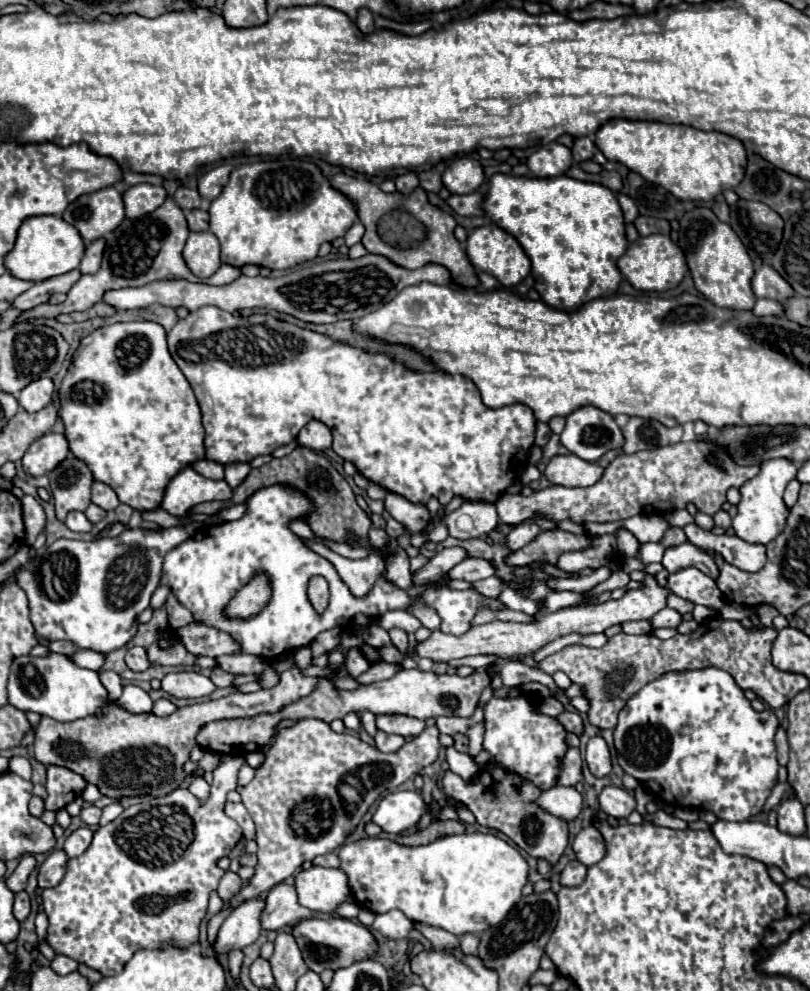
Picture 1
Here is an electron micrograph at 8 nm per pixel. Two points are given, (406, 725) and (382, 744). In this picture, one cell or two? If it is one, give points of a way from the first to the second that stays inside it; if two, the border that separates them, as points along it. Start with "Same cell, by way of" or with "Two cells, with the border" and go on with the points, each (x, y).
Two cells, with the border (377, 729), (383, 730), (384, 732), (386, 732), (386, 734), (394, 733), (403, 736), (406, 739)

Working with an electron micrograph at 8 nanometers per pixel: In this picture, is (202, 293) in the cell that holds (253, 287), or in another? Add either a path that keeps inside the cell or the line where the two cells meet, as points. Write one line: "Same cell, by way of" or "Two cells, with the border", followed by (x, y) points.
Same cell, by way of (228, 297)

